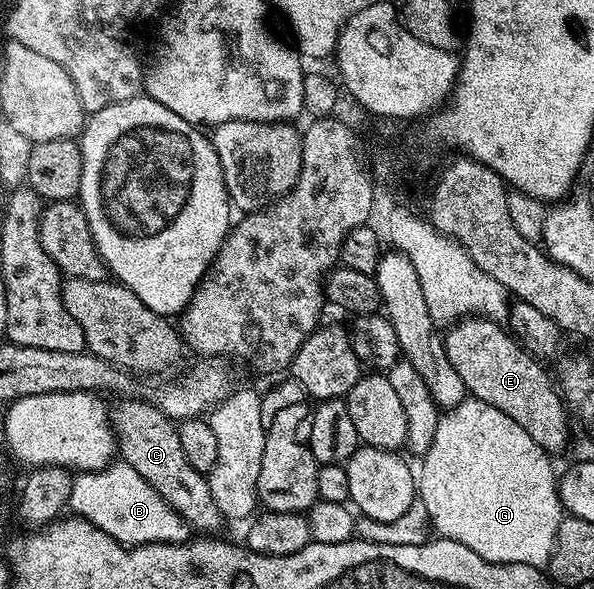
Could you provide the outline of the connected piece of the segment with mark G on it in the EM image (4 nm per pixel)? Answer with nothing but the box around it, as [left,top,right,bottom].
[419,396,563,568]

